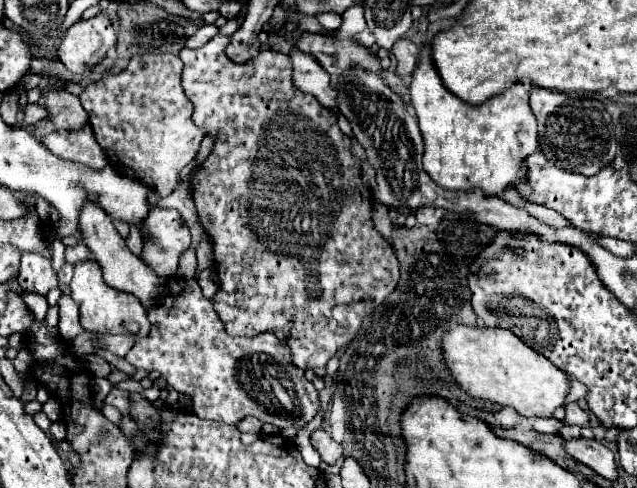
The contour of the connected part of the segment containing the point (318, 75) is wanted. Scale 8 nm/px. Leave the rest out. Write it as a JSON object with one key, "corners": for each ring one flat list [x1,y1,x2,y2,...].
{"corners":[[293,49,289,55,293,63,293,83,301,91,307,91,315,95,323,107,327,107,333,113,341,113,337,105,337,91,329,87,329,75,315,63,315,57,301,53,299,49]]}

